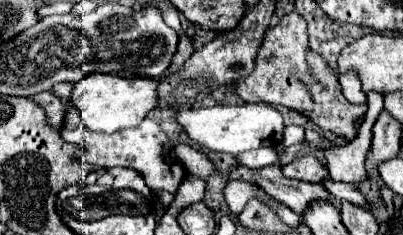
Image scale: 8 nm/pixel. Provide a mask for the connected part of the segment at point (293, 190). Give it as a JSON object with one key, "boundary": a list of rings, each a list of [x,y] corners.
{"boundary":[[[235,166],[229,174],[229,180],[247,180],[259,184],[269,196],[289,206],[293,212],[303,214],[313,200],[333,200],[335,198],[321,184],[289,180],[281,174],[281,168],[269,166],[261,170],[251,170],[245,166]]]}

